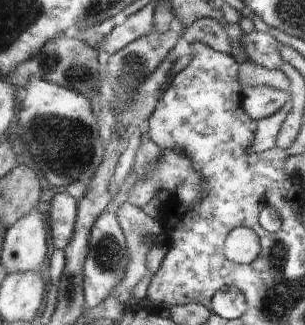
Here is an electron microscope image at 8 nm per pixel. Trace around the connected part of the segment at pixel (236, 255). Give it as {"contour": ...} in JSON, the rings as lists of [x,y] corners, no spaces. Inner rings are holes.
{"contour":[[[234,227],[223,242],[225,258],[236,263],[250,264],[261,251],[259,236],[251,227]]]}

